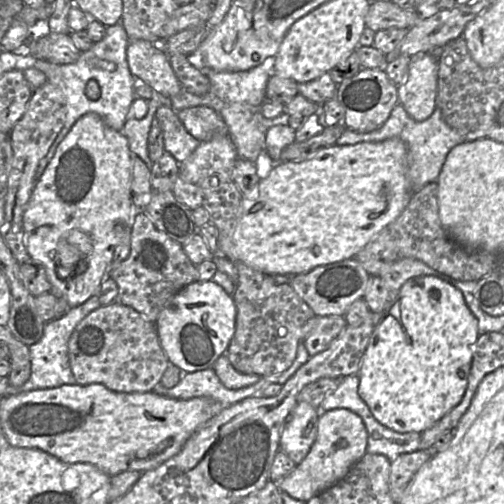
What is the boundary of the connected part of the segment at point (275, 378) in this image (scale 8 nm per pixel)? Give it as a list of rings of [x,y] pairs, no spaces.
[[[301,341],[298,344],[296,357],[287,370],[281,374],[261,376],[251,386],[237,390],[227,389],[220,382],[211,367],[185,374],[179,383],[172,388],[166,388],[161,383],[158,383],[152,391],[163,397],[177,400],[188,400],[198,397],[211,398],[220,403],[222,407],[228,407],[240,400],[257,395],[268,384],[283,385],[309,358],[310,355],[304,346],[304,341]]]

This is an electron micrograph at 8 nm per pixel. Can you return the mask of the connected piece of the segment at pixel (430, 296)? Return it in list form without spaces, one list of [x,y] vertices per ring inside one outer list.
[[[431,275],[417,276],[407,280],[397,293],[391,294],[391,301],[381,314],[383,315],[376,324],[362,356],[360,369],[357,374],[359,377],[358,394],[366,403],[374,418],[385,427],[399,433],[422,433],[459,404],[464,396],[472,364],[474,346],[479,337],[478,320],[467,306],[463,293],[458,288],[447,281]]]

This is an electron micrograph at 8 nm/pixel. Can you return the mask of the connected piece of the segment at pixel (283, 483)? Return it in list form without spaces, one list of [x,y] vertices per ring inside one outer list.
[[[344,408],[320,412],[313,445],[305,459],[278,482],[280,491],[306,503],[348,475],[352,467],[366,454],[367,437],[362,419],[354,412]]]

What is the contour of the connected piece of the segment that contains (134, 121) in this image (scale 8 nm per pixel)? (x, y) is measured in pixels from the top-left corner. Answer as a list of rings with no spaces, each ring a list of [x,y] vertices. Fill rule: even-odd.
[[[153,96],[147,102],[147,114],[142,119],[135,118],[132,107],[123,126],[122,133],[128,140],[129,149],[132,156],[135,155],[151,167],[152,163],[148,154],[148,137],[152,127],[152,122],[156,117],[156,111],[162,105],[159,96]]]

